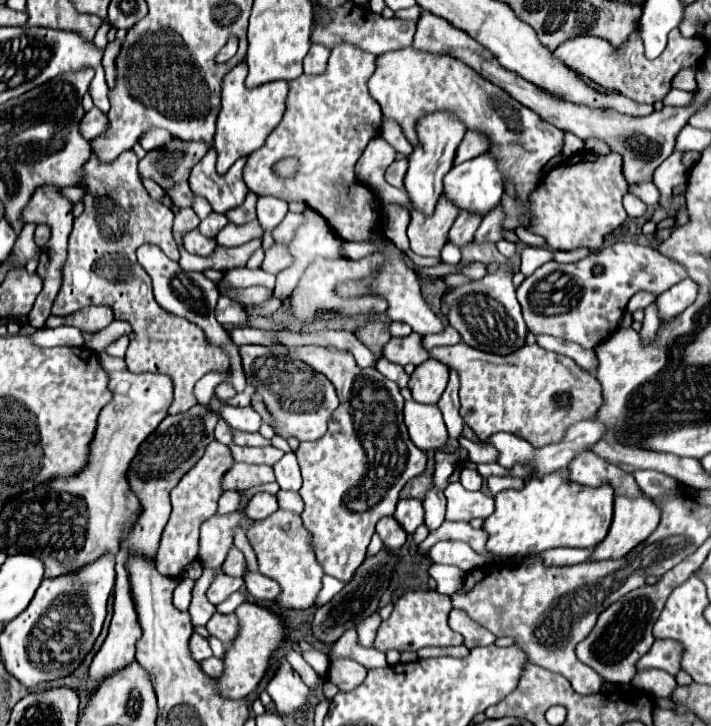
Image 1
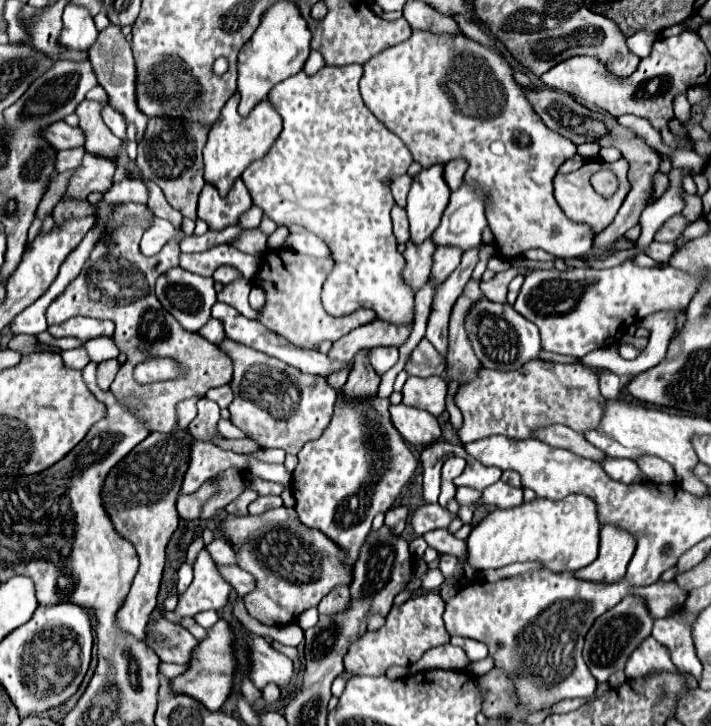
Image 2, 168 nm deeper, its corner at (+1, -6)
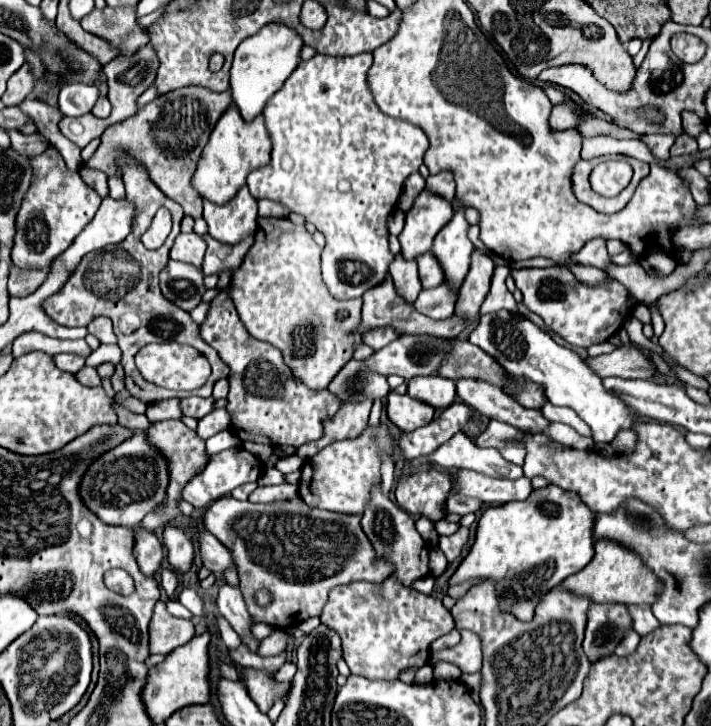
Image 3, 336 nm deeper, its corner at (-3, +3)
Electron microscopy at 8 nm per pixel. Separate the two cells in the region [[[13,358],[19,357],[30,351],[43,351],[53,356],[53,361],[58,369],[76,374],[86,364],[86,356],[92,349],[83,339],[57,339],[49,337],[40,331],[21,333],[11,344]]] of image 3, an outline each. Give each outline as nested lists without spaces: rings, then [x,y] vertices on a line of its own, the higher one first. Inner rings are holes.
[[[28,331],[21,333],[19,337],[15,338],[15,341],[11,344],[11,352],[13,358],[19,357],[30,351],[43,351],[48,355],[55,356],[60,353],[75,353],[84,357],[90,355],[92,349],[83,339],[57,339],[49,337],[41,333],[40,331]]]
[[[73,352],[57,354],[53,356],[53,361],[61,371],[74,374],[80,371],[80,369],[86,364],[86,358],[84,356]]]

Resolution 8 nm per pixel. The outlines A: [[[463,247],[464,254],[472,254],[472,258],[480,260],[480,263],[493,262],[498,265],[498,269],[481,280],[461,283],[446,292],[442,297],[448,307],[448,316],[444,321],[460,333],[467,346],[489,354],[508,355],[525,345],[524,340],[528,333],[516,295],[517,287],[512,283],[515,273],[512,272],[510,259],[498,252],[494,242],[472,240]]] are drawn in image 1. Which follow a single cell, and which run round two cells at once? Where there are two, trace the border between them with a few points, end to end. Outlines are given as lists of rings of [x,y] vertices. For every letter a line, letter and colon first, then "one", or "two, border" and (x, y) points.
A: one

